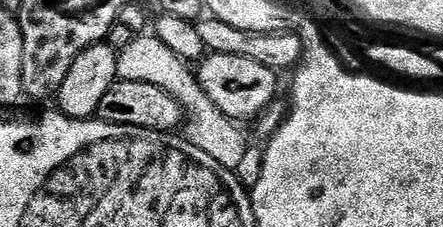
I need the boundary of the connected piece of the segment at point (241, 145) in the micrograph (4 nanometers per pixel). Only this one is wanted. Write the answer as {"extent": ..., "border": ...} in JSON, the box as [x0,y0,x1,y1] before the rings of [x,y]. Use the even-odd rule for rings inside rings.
{"extent":[117,36,248,171],"border":[[[137,36],[132,43],[117,53],[117,79],[121,82],[154,84],[165,90],[170,96],[174,96],[174,100],[178,100],[178,104],[186,112],[190,122],[192,118],[192,127],[186,131],[188,141],[193,142],[198,148],[202,148],[202,152],[206,152],[206,156],[218,160],[218,164],[222,164],[222,168],[239,171],[240,165],[248,158],[247,136],[236,127],[239,125],[233,119],[228,118],[219,110],[214,104],[214,100],[210,100],[210,96],[206,96],[197,71],[189,63],[174,56],[174,52],[170,52],[170,48],[166,48],[166,44],[162,44],[162,40],[158,40],[154,36],[143,37]]]}

